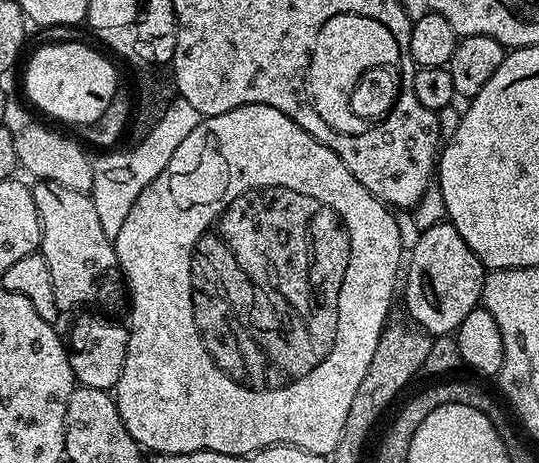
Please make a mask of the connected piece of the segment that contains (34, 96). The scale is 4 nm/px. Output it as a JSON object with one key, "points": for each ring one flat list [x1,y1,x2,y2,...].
{"points":[[53,42,50,46,41,46,25,66,25,94,43,113,61,122,88,124,99,120,99,116,107,112,107,104,111,104,119,92,114,59,109,58,81,42]]}

